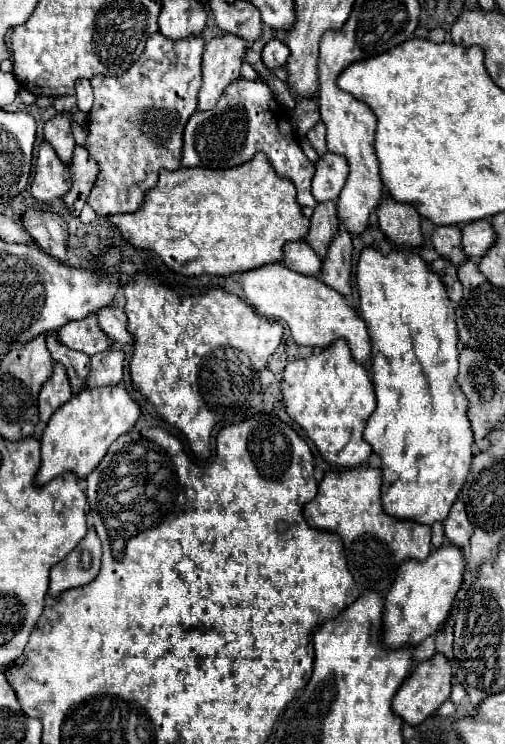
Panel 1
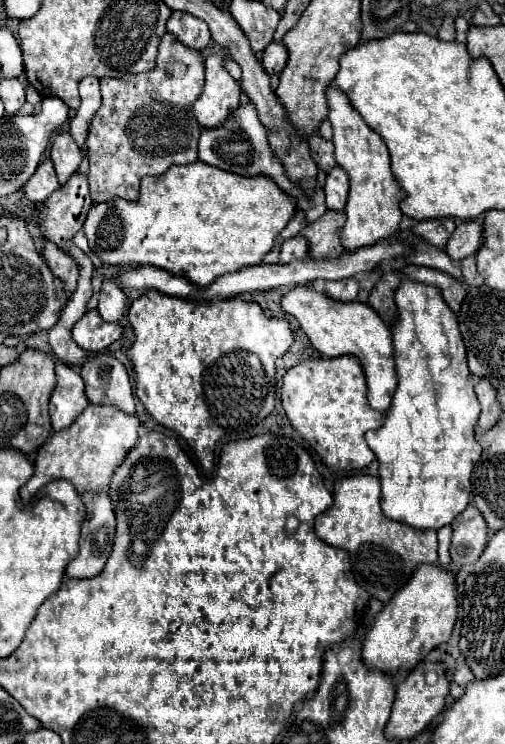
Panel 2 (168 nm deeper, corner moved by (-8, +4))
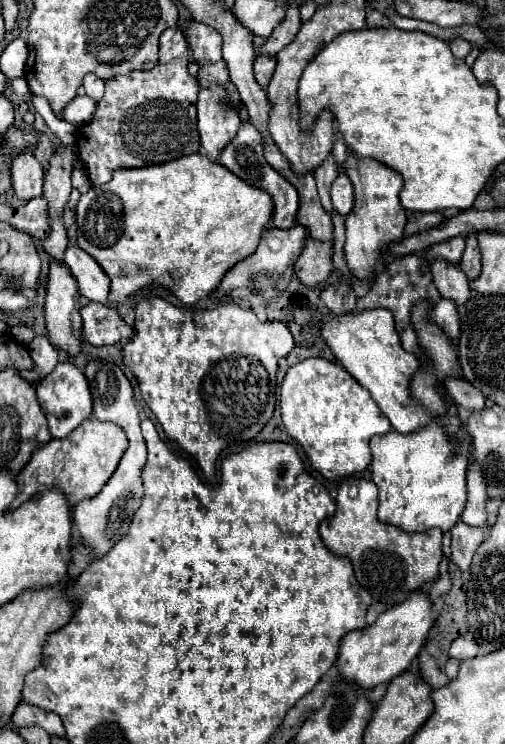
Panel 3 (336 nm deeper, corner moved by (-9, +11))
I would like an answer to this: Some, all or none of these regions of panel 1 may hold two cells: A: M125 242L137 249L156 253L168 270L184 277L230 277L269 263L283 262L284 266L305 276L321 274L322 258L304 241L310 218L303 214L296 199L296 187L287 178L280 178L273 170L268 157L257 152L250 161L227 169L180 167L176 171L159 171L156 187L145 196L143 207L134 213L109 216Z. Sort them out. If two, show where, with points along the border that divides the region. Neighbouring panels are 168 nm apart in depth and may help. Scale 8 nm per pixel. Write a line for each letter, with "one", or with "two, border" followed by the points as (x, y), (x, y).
A: two, border (303, 240), (288, 241), (283, 246), (282, 261)

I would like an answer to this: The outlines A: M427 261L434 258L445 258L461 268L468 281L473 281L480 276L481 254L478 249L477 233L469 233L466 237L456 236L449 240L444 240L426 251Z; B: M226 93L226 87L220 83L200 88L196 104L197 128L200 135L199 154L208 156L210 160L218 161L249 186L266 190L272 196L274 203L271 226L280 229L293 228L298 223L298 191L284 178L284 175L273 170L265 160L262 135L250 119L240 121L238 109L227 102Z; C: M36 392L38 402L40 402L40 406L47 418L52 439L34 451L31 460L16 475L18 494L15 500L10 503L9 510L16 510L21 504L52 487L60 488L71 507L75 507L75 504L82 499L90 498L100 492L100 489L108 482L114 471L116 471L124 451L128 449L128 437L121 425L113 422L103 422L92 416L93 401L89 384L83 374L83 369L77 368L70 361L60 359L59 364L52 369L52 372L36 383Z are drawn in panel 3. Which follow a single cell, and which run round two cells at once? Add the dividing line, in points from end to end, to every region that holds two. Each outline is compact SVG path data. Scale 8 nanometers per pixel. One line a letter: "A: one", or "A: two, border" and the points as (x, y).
A: two, border (465, 237), (464, 250), (457, 264)
B: two, border (241, 122), (232, 139), (218, 152), (217, 160)
C: two, border (91, 416), (84, 419), (65, 436), (52, 438)

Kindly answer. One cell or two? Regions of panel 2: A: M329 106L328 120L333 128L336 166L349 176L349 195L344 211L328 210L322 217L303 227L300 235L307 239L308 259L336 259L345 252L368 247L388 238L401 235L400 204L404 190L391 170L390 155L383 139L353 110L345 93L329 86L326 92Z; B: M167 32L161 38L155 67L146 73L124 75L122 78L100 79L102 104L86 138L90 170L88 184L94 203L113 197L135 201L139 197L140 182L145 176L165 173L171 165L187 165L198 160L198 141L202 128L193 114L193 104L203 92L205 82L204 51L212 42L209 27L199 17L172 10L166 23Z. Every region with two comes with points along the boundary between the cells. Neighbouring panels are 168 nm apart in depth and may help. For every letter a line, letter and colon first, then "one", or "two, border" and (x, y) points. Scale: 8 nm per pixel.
A: two, border (344, 211), (345, 221), (339, 238), (346, 249)
B: two, border (167, 32), (174, 34), (186, 46), (203, 53)

